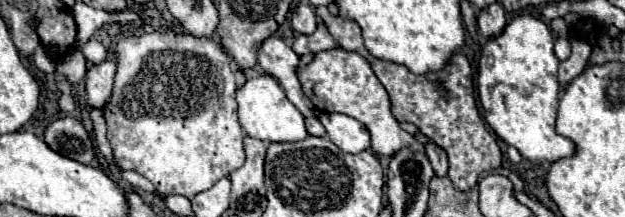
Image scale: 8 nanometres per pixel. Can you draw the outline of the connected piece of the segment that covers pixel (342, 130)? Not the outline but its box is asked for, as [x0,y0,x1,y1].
[319,113,371,153]

